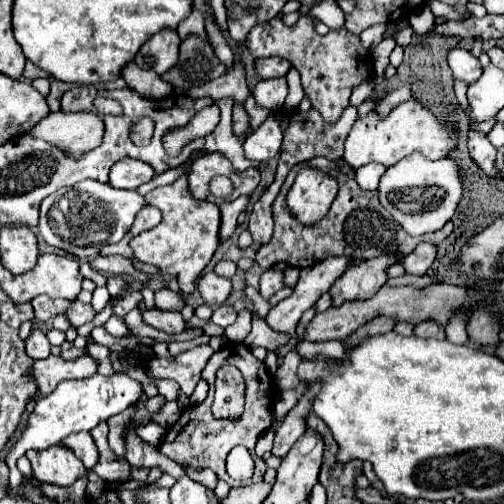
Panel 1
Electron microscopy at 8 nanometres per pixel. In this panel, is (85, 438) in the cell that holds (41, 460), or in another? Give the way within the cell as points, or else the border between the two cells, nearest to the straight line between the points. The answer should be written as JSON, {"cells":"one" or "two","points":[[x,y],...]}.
{"cells":"two","points":[[61,443],[68,447],[68,449],[71,449],[76,454],[76,457],[86,466],[86,469],[89,470]]}

